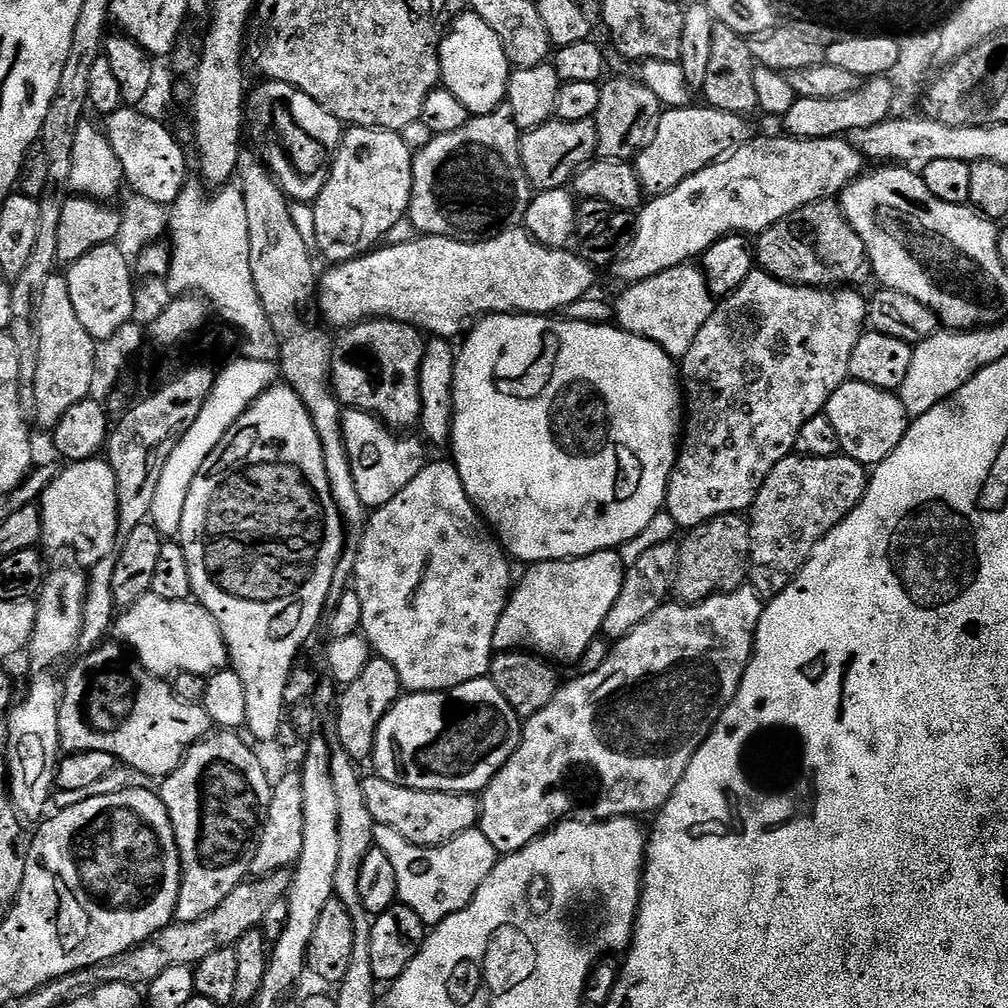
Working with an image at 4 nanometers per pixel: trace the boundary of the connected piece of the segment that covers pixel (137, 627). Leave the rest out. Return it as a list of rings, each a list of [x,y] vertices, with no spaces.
[[[151,594],[138,598],[134,606],[123,609],[114,621],[114,636],[133,652],[135,659],[147,672],[161,678],[175,678],[180,672],[198,674],[205,678],[214,672],[223,672],[229,667],[228,647],[218,630],[218,622],[203,606],[192,600],[182,602],[166,602],[166,598],[158,598]]]

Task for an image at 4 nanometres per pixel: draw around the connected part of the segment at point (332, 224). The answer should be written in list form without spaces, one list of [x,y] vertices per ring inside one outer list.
[[[349,127],[341,135],[328,180],[312,204],[315,251],[321,252],[329,265],[344,264],[371,252],[398,221],[407,217],[413,155],[399,132]]]

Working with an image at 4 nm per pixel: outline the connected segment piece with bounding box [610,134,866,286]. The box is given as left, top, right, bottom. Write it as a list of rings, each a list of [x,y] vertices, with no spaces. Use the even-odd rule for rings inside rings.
[[[787,134],[779,135],[757,135],[736,151],[728,153],[724,159],[698,170],[698,174],[690,174],[690,178],[674,186],[674,190],[651,197],[639,209],[634,242],[630,242],[626,254],[622,254],[622,258],[611,265],[610,272],[621,280],[621,285],[637,284],[646,278],[654,278],[659,272],[695,261],[703,257],[706,249],[714,246],[714,242],[724,236],[765,232],[770,226],[774,226],[774,222],[802,210],[802,206],[839,197],[865,171],[864,155],[854,150],[847,139],[831,136],[821,140],[795,140]]]

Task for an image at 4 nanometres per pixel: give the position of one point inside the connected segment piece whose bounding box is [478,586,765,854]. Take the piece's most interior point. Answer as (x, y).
(615, 743)

